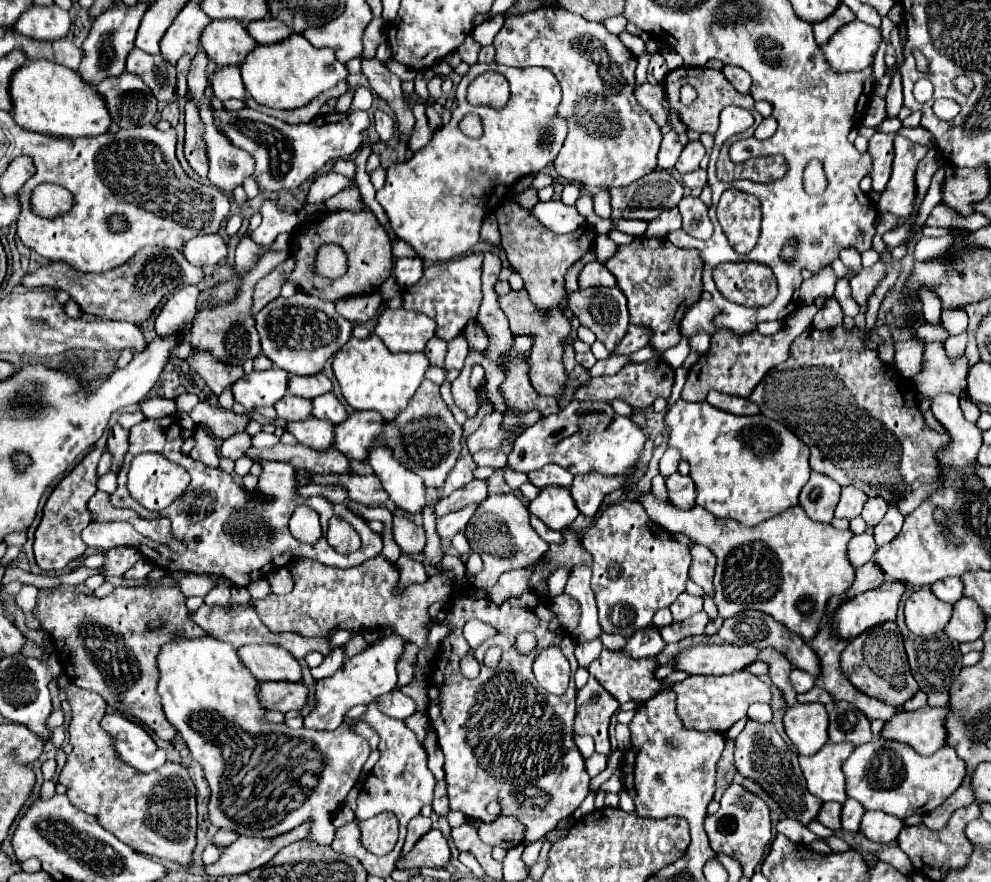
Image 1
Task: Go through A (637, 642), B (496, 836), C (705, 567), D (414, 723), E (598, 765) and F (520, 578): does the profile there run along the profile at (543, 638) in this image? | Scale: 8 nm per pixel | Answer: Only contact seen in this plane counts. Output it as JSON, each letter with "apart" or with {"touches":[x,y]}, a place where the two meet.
{"A":"apart","B":{"touches":[509,815]},"C":"apart","D":{"touches":[428,718]},"E":{"touches":[586,770]},"F":{"touches":[503,601]}}

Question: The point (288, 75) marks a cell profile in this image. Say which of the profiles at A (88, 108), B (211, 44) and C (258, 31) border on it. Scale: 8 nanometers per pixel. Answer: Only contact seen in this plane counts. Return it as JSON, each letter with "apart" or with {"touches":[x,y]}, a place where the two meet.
{"A":"apart","B":{"touches":[247,53]},"C":{"touches":[276,42]}}

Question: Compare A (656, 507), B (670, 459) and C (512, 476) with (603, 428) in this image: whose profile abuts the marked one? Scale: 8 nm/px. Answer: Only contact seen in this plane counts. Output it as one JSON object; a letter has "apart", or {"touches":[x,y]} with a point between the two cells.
{"A":"apart","B":"apart","C":{"touches":[515,469]}}

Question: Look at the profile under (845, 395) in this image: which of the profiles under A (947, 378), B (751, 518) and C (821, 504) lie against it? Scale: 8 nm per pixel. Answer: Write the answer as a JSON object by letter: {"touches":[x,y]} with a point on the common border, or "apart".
{"A":{"touches":[915,387]},"B":{"touches":[792,433]},"C":{"touches":[828,476]}}

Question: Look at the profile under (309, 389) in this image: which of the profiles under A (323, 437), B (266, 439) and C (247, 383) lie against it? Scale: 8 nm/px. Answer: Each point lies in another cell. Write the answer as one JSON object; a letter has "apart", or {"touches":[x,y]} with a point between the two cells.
{"A":"apart","B":"apart","C":{"touches":[287,383]}}

